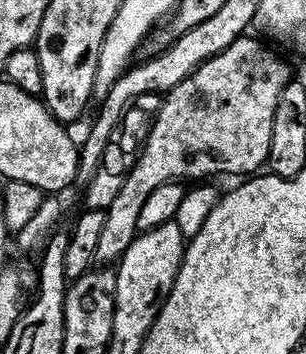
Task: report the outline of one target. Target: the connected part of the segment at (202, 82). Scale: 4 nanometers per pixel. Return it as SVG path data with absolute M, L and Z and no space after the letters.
M251 34L238 36L229 46L225 46L225 50L221 50L221 54L197 66L197 70L193 70L185 82L173 86L163 96L163 105L155 115L149 138L143 144L133 170L129 170L117 198L113 198L113 206L105 209L105 227L101 230L101 239L97 241L95 255L100 265L114 265L123 257L125 250L129 250L139 232L137 217L141 214L141 206L157 186L172 182L203 182L206 181L203 180L206 176L214 174L215 168L227 176L247 178L266 165L281 79L279 80L278 54L270 52L261 41L263 40Z

